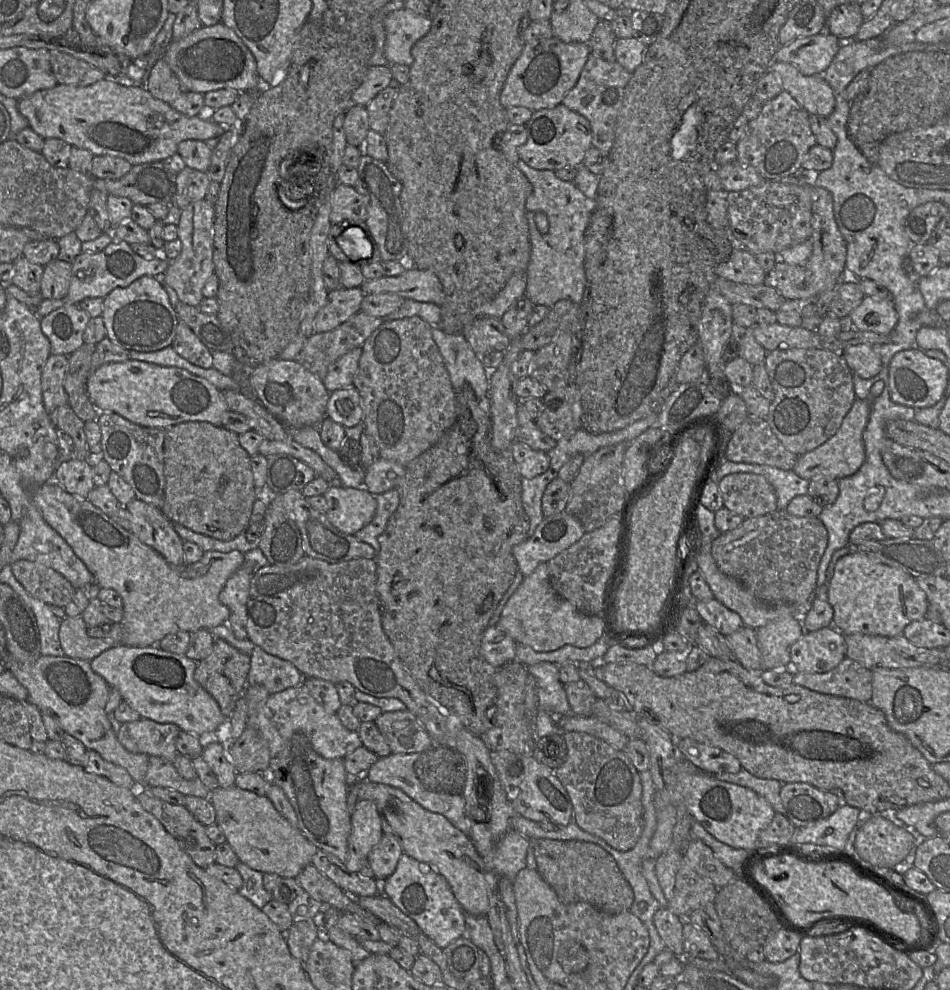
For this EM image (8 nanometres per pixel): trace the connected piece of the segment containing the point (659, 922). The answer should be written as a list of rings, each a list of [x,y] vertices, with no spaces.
[[[665,907],[654,914],[654,925],[667,949],[679,957],[686,955],[683,948],[684,920]]]

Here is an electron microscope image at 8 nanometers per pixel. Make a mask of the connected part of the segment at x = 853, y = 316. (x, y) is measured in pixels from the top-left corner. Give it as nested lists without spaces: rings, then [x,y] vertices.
[[[865,295],[861,304],[850,313],[848,319],[842,320],[844,320],[845,325],[861,331],[890,335],[898,323],[898,313],[893,299],[880,299]]]

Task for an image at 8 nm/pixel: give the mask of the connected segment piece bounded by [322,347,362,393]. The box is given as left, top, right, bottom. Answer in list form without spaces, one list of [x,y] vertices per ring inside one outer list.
[[[361,347],[355,348],[344,354],[330,366],[327,375],[322,380],[330,393],[353,386],[361,354]]]

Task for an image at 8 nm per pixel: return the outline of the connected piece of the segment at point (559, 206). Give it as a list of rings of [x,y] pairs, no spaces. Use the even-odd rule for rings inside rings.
[[[519,159],[516,166],[533,186],[527,198],[526,209],[531,242],[531,259],[528,265],[525,296],[535,305],[551,307],[560,300],[580,304],[586,287],[585,233],[596,209],[596,200],[586,197],[572,181],[557,177],[553,170],[537,170]],[[536,212],[544,212],[549,230],[542,234],[534,220]]]

